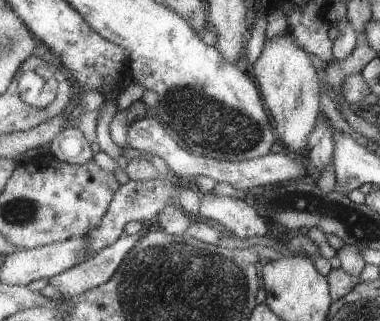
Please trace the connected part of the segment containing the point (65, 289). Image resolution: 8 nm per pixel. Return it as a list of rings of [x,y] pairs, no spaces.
[[[124,234],[115,244],[97,252],[91,260],[49,278],[48,284],[61,296],[81,296],[83,292],[109,282],[141,238],[136,234]]]

